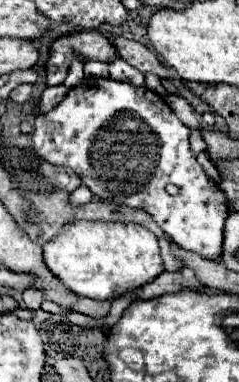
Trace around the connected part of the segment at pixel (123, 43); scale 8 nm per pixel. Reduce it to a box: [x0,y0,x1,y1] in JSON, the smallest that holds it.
[111,38,177,80]

